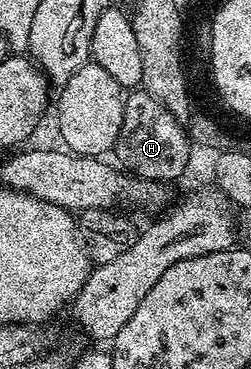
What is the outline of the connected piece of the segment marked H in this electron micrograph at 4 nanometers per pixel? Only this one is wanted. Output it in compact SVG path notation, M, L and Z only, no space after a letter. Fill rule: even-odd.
M141 88L126 95L123 123L113 154L127 172L150 183L168 184L184 174L191 150L193 148L184 125L174 118L164 104Z

